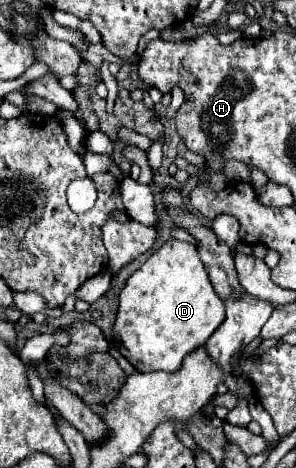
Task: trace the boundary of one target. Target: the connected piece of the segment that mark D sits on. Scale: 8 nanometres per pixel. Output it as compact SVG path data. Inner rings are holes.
M169 240L153 256L149 256L149 260L137 272L131 274L125 288L117 294L117 314L111 328L111 338L117 340L117 344L123 348L125 358L139 372L151 370L175 372L179 370L183 358L189 352L207 342L207 338L219 328L223 318L225 318L223 300L211 288L209 276L203 268L197 248L189 242Z

